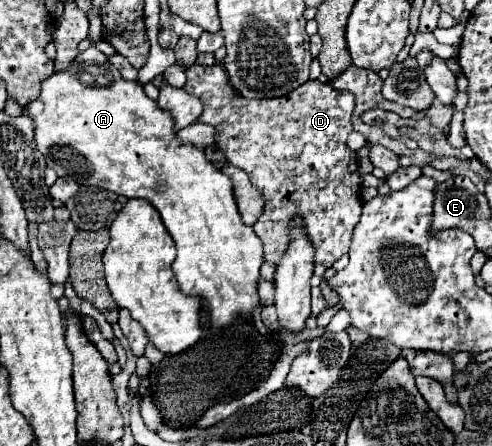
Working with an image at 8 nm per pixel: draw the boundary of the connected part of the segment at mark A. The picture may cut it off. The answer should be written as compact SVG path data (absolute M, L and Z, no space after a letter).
M91 46L81 52L67 70L47 78L41 86L41 96L29 102L23 112L35 120L37 150L45 154L47 166L53 168L57 176L69 176L85 186L101 186L125 198L141 198L155 206L177 246L173 272L179 286L183 292L201 296L203 302L207 302L213 330L239 326L239 318L251 318L253 308L259 306L257 280L263 264L263 244L253 232L253 226L245 226L241 220L231 178L207 160L201 148L177 140L175 120L145 94L139 82L123 80L107 56Z

